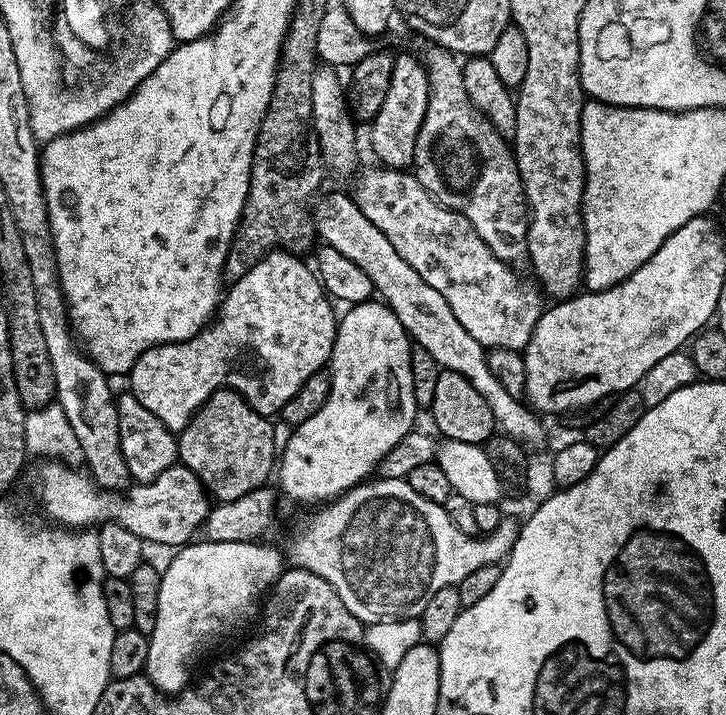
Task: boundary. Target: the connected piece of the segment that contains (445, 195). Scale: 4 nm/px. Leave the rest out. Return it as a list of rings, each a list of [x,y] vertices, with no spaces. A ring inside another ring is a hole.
[[[437,46],[426,55],[428,77],[432,83],[426,118],[422,130],[418,130],[418,142],[414,146],[414,175],[426,191],[439,204],[460,212],[474,226],[474,230],[490,246],[499,260],[517,262],[528,255],[528,223],[530,209],[524,192],[524,179],[520,176],[513,149],[503,135],[497,132],[485,116],[470,102],[470,94],[464,85],[464,69],[461,61],[447,49]]]

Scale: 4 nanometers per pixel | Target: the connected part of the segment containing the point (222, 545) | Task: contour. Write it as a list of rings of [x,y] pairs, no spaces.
[[[256,540],[196,543],[181,547],[160,577],[158,618],[148,637],[144,672],[148,681],[165,694],[189,687],[192,667],[223,636],[238,631],[255,612],[257,615],[266,593],[286,568],[278,549],[259,548]]]

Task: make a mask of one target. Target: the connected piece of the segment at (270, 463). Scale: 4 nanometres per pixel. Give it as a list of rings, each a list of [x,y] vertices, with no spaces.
[[[220,388],[197,412],[192,414],[192,421],[179,433],[179,463],[190,469],[200,479],[203,487],[216,502],[237,500],[250,494],[255,488],[265,487],[269,483],[268,475],[273,475],[274,465],[278,460],[278,440],[272,429],[273,421],[258,414],[240,395],[230,388]]]

